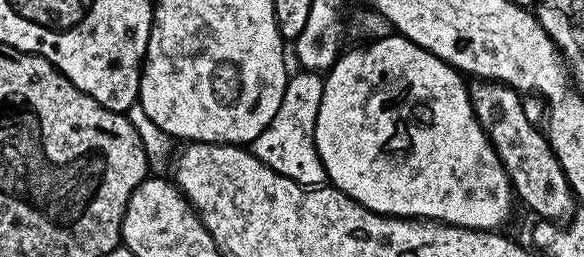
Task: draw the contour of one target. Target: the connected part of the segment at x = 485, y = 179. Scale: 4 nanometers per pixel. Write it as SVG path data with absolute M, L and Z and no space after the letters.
M395 35L389 37L388 39L380 39L379 41L371 41L369 43L363 44L361 46L363 49L350 49L341 54L338 60L334 62L334 65L325 74L324 80L322 82L322 94L320 95L320 111L316 111L316 131L314 132L314 138L316 139L316 151L320 155L320 159L324 163L326 168L326 179L327 182L333 188L338 189L344 195L351 197L356 203L360 203L368 211L373 213L379 213L385 217L404 217L407 219L421 219L423 221L437 221L443 225L458 225L461 229L484 229L487 231L497 230L498 225L502 225L510 217L510 197L512 201L512 190L510 187L510 180L508 175L504 171L504 167L500 163L500 159L496 155L494 150L494 145L490 140L486 138L486 133L480 127L480 123L476 119L474 114L474 108L470 102L470 91L467 82L464 80L463 74L459 73L458 70L454 69L452 66L447 65L445 61L442 61L436 55L429 53L427 49L420 48L416 43L412 43L408 38L401 35Z

